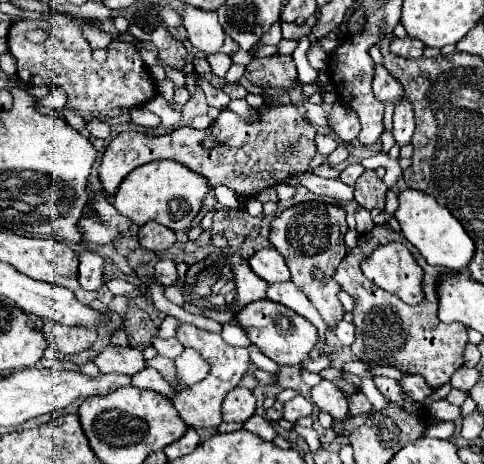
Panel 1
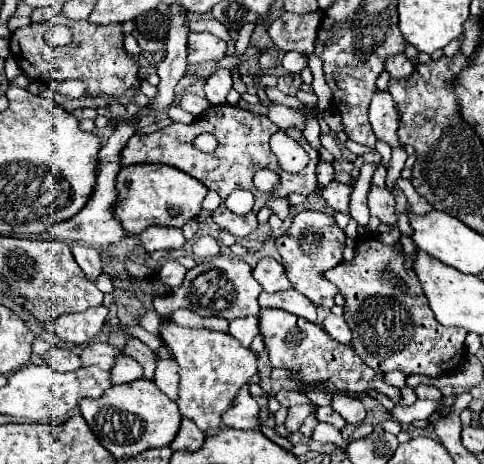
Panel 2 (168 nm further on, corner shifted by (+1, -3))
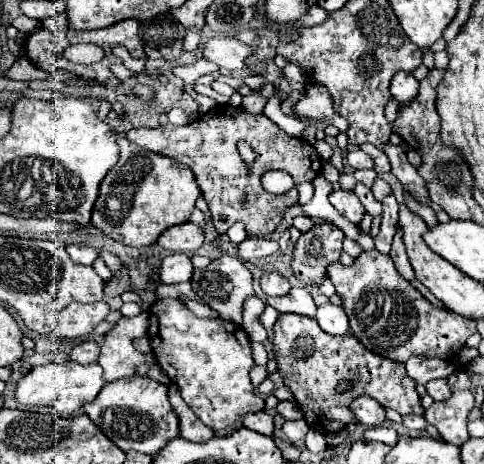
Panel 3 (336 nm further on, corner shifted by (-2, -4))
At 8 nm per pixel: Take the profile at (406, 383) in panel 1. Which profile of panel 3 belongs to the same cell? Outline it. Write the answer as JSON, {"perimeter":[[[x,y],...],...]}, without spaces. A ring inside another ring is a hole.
{"perimeter":[[[430,380],[430,382],[426,384],[426,390],[428,390],[428,394],[430,394],[436,402],[438,402],[438,400],[448,400],[448,398],[452,396],[446,380]]]}

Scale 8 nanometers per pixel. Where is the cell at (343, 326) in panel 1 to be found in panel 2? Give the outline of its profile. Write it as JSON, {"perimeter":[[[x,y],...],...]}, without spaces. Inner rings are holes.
{"perimeter":[[[329,315],[327,319],[325,319],[325,331],[335,339],[335,341],[339,341],[339,343],[345,343],[345,345],[349,345],[351,343],[351,329],[349,329],[349,325],[345,323],[345,319],[343,317],[335,317],[335,315]]]}

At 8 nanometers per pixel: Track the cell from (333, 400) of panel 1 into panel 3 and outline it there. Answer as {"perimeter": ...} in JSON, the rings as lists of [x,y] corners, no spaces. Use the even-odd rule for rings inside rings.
{"perimeter":[[[358,396],[352,404],[350,404],[350,410],[354,412],[356,420],[364,426],[380,426],[384,424],[386,420],[386,414],[384,414],[384,408],[382,404],[378,404],[374,398],[368,398],[368,396]]]}

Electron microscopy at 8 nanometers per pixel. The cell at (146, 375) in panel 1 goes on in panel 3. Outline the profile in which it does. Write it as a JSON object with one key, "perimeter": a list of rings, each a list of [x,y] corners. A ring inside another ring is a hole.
{"perimeter":[[[142,312],[134,318],[120,318],[118,324],[104,336],[104,342],[100,344],[98,364],[104,370],[106,382],[132,376],[142,362],[148,362],[152,366],[156,364],[152,354],[142,354],[132,344],[136,336],[146,336],[146,330],[148,312]]]}

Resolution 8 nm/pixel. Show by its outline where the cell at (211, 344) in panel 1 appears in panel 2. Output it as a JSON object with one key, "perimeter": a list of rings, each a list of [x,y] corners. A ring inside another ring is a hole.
{"perimeter":[[[167,321],[161,327],[161,339],[173,351],[175,361],[181,367],[179,383],[179,411],[191,419],[201,431],[211,433],[221,425],[221,413],[231,405],[239,387],[257,373],[257,357],[251,349],[243,347],[229,333],[217,333],[207,329],[187,329]]]}

